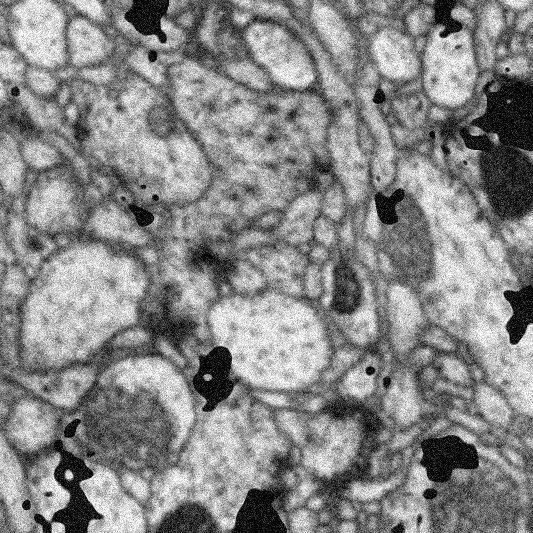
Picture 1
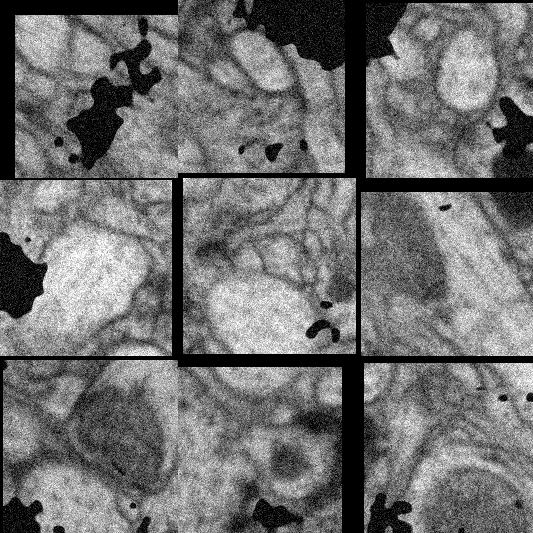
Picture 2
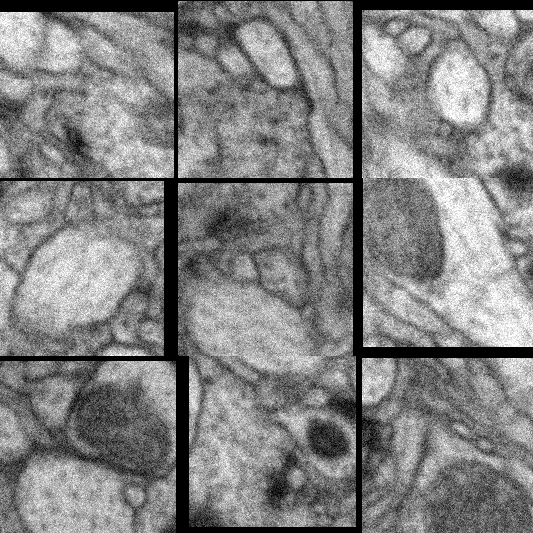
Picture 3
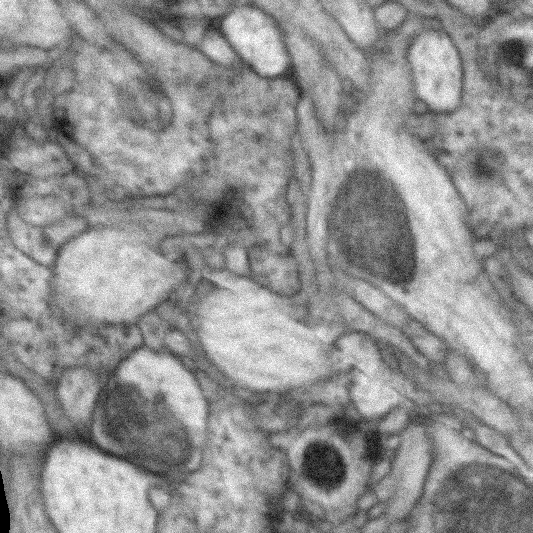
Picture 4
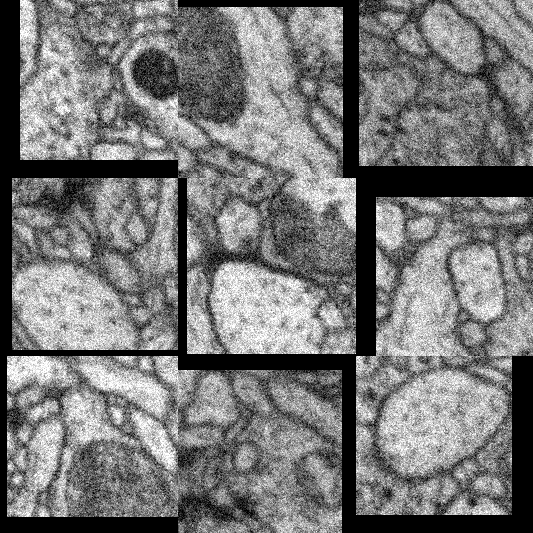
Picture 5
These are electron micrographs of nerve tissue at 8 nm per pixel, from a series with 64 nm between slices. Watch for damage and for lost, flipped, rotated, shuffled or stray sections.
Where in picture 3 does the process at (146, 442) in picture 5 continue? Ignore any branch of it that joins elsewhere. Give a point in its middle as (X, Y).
(531, 479)

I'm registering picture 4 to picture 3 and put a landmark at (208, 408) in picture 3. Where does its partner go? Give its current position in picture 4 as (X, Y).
(212, 429)

